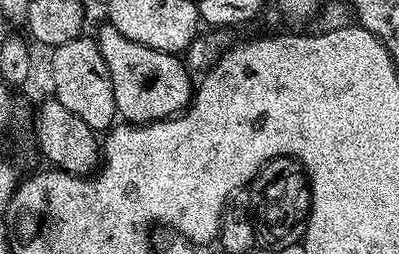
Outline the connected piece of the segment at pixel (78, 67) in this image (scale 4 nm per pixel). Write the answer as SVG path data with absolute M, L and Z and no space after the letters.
M83 34L76 37L72 42L64 42L64 46L53 49L50 55L50 72L54 75L53 99L60 102L60 106L72 110L80 122L85 122L89 128L95 130L106 130L115 123L118 116L116 98L112 94L112 78L108 74L108 66L104 66L104 54L100 54L97 39L88 38L89 35Z

